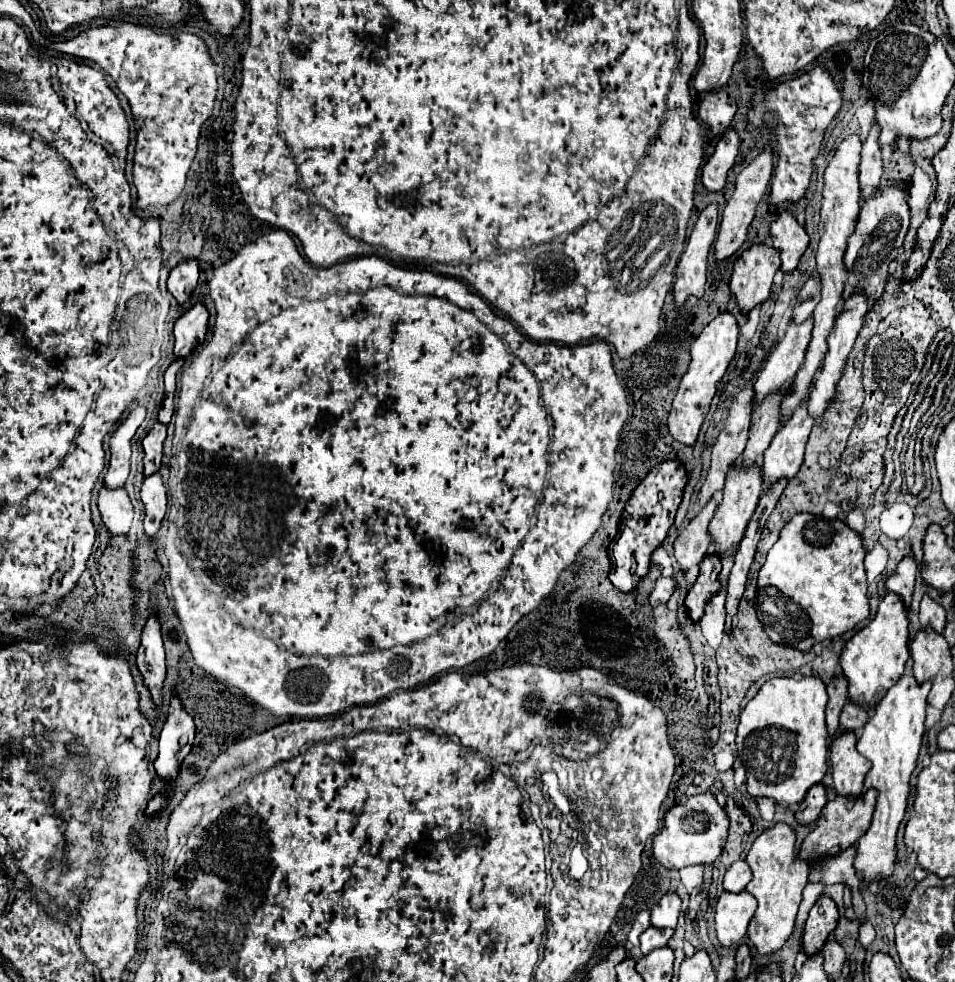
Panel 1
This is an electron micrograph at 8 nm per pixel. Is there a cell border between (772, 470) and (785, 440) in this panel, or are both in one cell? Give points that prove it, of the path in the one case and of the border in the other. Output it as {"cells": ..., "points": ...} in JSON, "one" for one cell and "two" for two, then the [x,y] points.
{"cells":"one","points":[[781,457]]}

